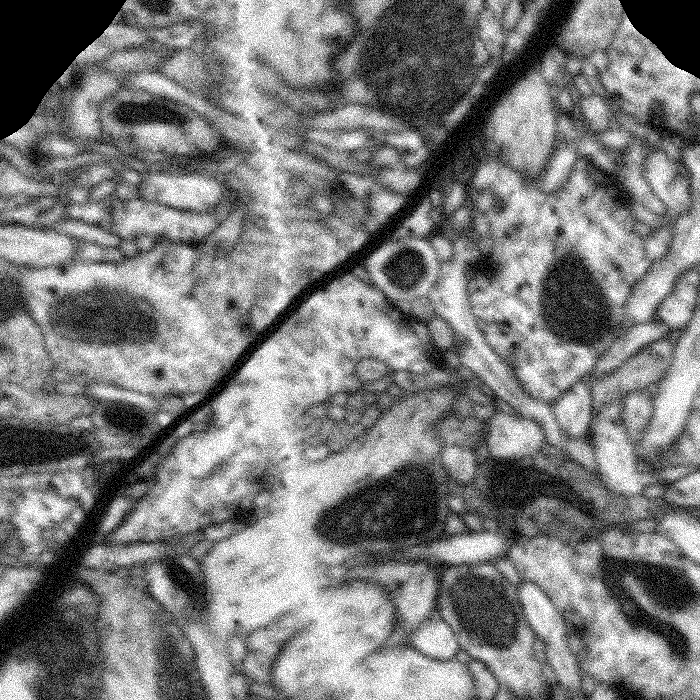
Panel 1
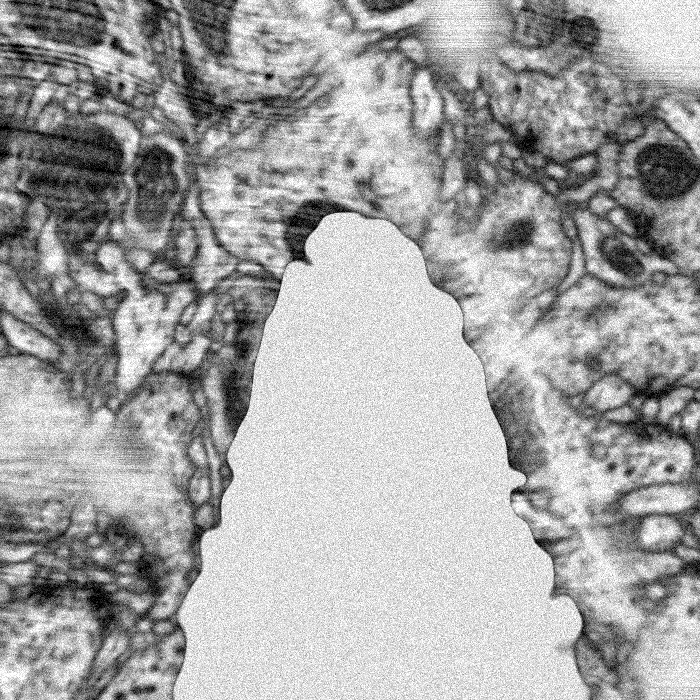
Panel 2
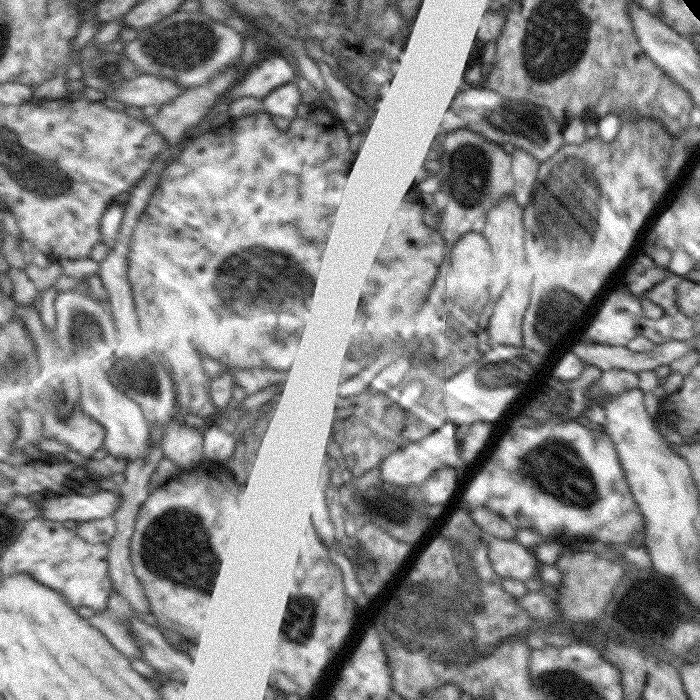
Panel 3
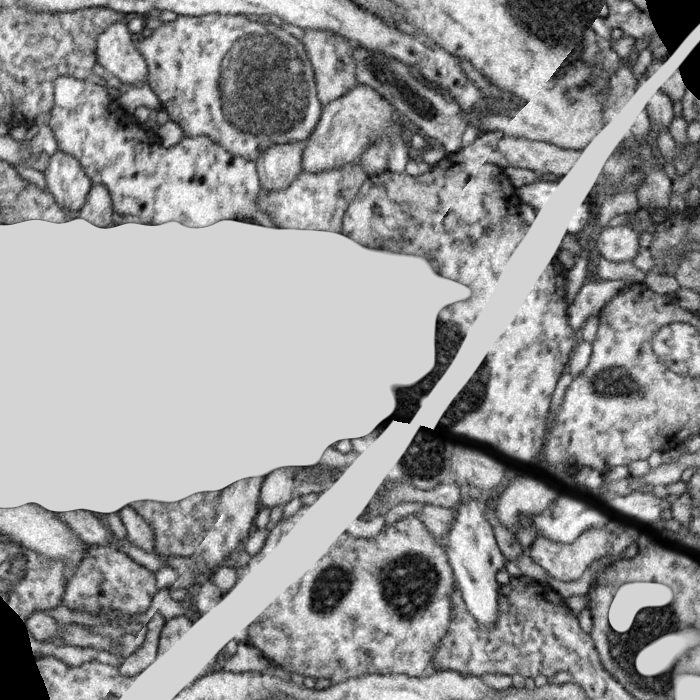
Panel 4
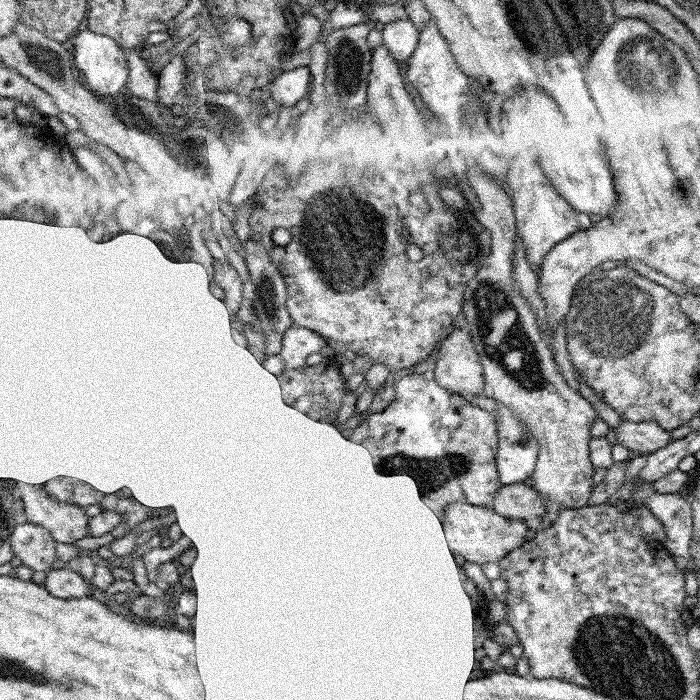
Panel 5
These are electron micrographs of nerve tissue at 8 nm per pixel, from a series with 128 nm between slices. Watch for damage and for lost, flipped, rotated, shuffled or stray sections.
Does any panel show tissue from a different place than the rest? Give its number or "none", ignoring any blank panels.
1

